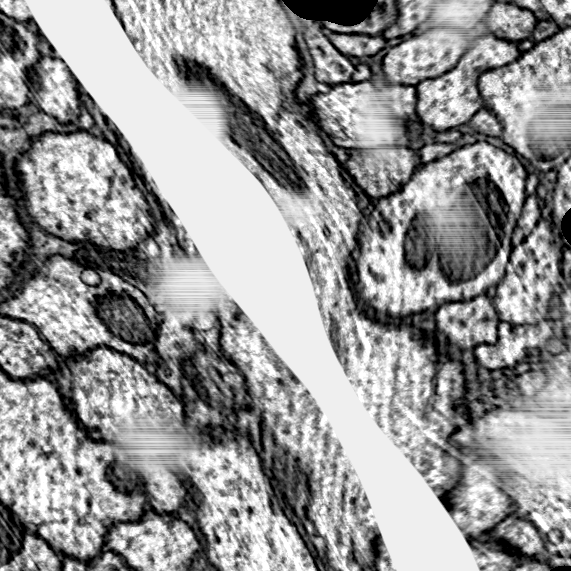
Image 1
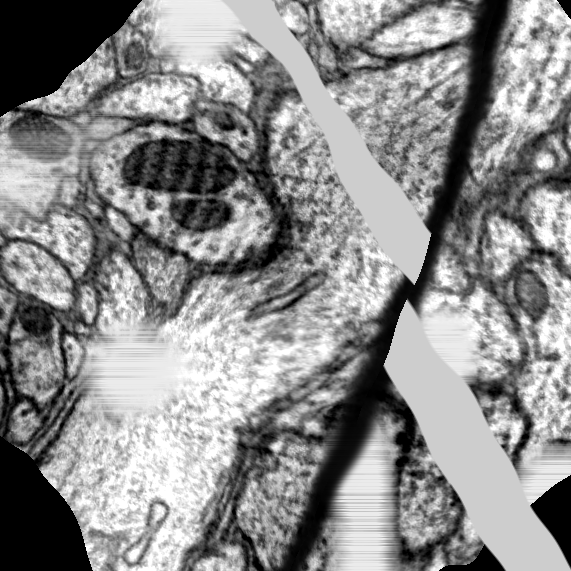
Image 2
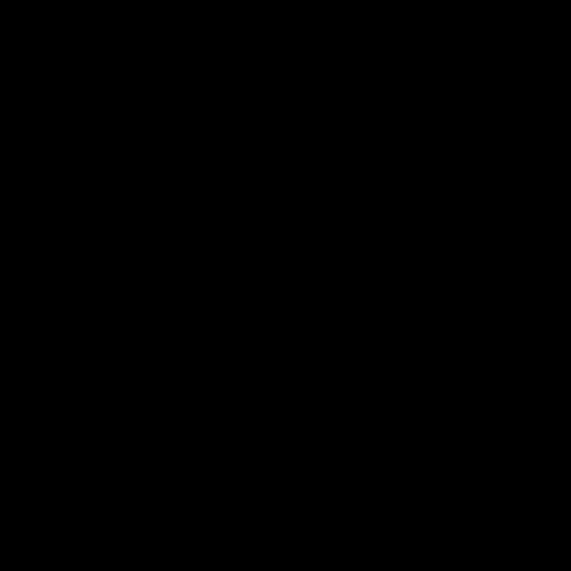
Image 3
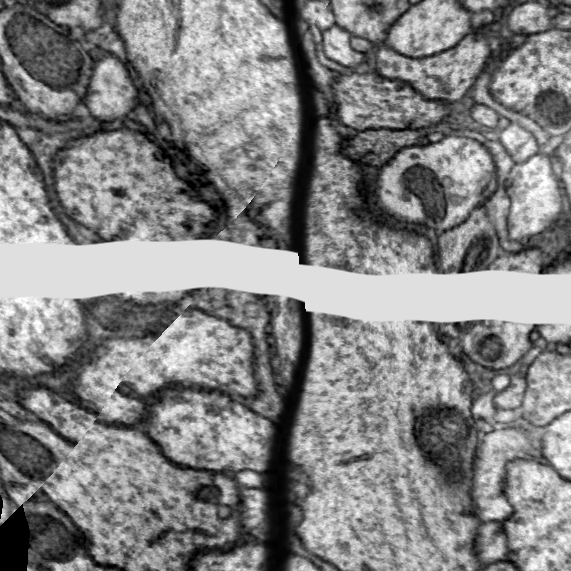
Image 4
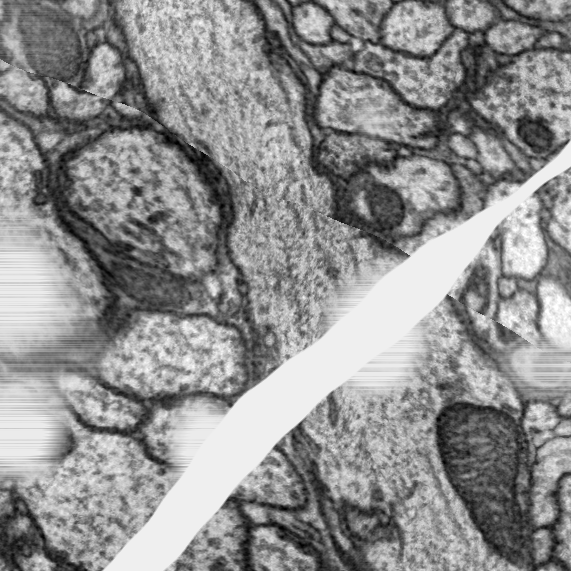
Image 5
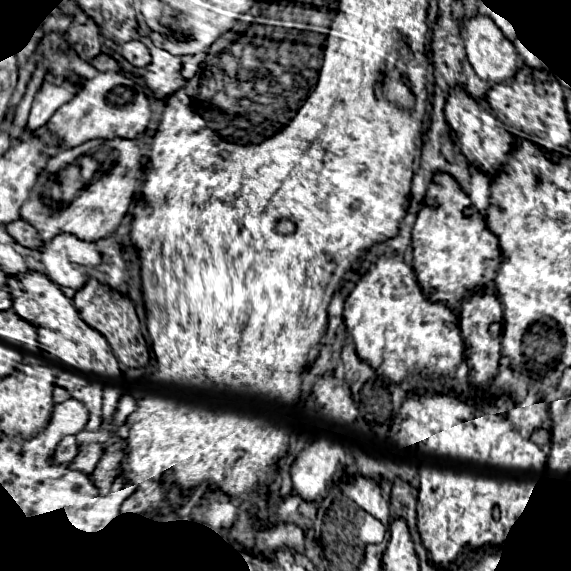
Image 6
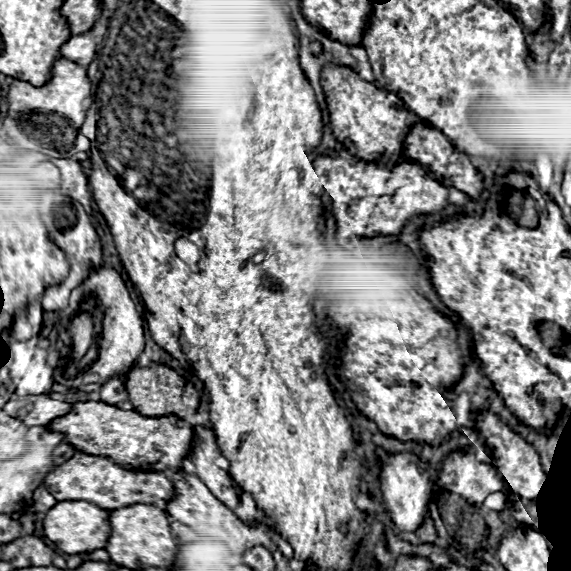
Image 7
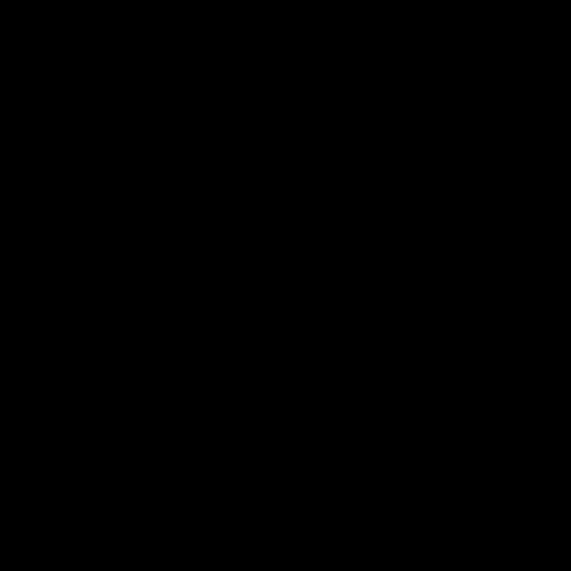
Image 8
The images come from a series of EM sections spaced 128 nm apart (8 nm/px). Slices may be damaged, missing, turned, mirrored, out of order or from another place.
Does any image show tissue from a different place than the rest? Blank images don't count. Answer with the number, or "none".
none

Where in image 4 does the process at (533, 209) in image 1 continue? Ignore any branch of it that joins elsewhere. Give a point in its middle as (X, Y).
(522, 144)

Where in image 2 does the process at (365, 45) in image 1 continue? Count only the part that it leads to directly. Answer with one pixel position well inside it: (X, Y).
(74, 351)

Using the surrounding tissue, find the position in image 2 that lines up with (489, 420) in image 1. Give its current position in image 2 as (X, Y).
(350, 70)

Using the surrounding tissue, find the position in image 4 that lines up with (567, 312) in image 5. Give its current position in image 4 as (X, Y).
(568, 256)

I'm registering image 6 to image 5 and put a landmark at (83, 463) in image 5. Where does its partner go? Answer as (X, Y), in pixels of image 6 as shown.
(543, 316)

